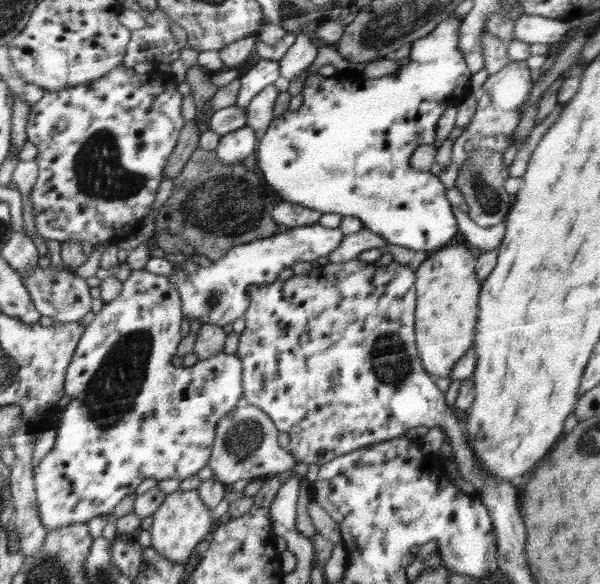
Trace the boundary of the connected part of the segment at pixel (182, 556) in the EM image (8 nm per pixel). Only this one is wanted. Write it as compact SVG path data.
M197 489L166 494L164 501L153 513L153 523L149 529L151 535L151 547L166 559L176 563L186 563L194 547L204 539L204 535L210 529L210 511L203 502Z

